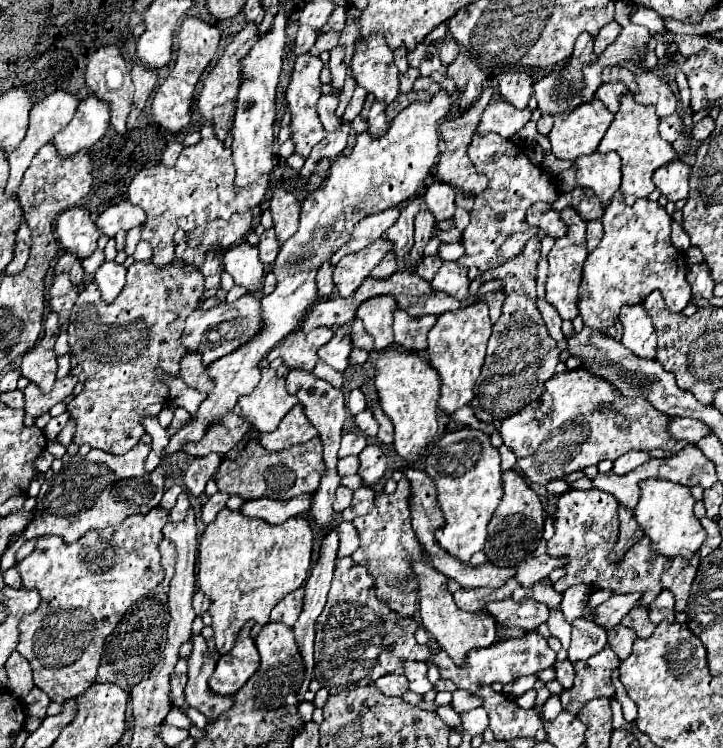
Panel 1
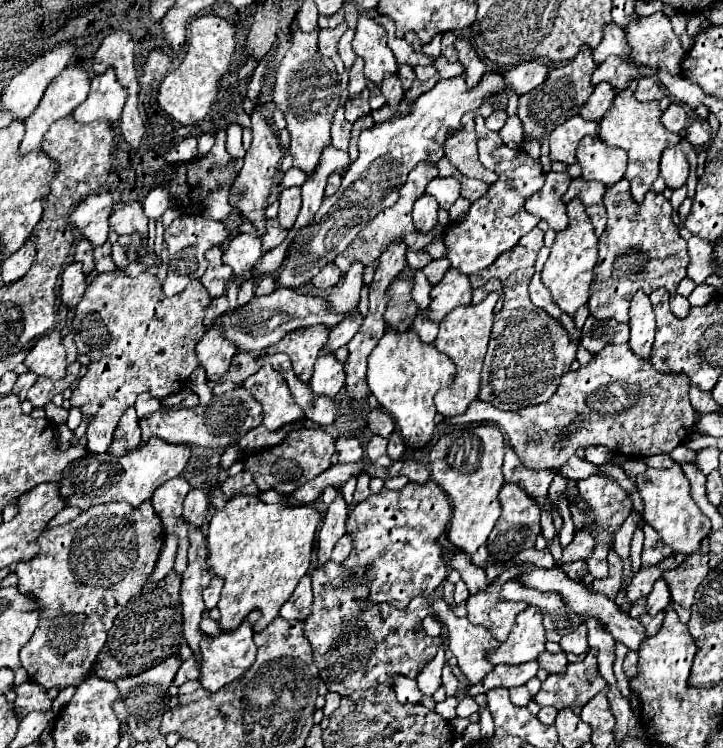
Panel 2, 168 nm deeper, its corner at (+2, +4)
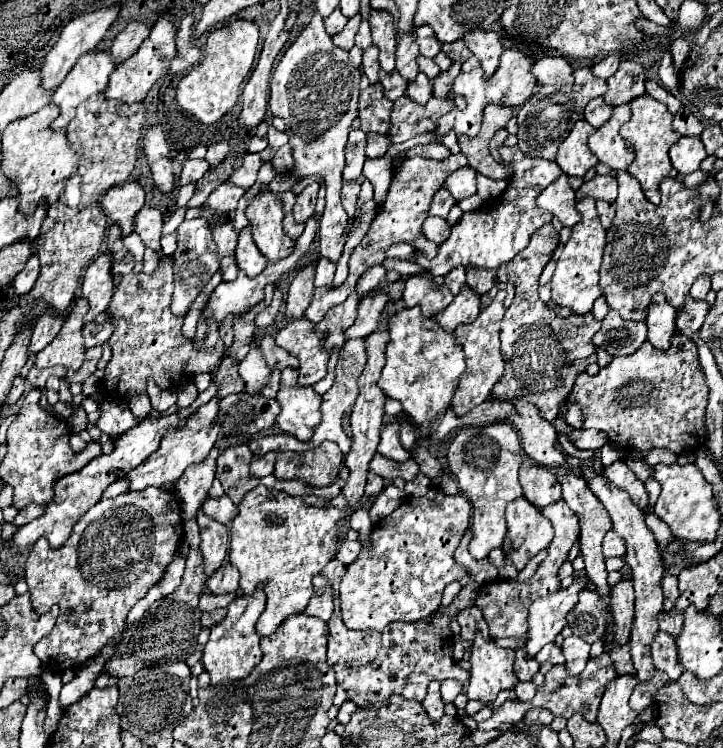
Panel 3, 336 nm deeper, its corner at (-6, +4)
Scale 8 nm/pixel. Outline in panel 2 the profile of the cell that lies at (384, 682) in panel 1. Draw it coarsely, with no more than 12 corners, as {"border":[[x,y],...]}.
{"border":[[399,677],[393,683],[399,703],[419,705],[423,693],[415,679]]}

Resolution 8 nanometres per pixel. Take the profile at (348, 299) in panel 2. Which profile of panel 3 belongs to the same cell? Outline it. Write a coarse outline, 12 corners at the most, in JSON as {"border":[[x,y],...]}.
{"border":[[361,295],[331,307],[317,329],[327,333],[325,347],[341,349],[343,331],[355,321]]}

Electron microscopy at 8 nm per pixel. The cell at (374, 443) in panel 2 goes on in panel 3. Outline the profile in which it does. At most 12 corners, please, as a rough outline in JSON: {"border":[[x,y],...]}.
{"border":[[399,425],[381,431],[377,453],[387,459],[407,461],[411,455],[399,443]]}

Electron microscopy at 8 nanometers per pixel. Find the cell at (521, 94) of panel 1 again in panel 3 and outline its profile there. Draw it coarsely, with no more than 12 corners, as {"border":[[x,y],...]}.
{"border":[[541,57],[531,73],[539,85],[565,85],[573,69],[565,57]]}

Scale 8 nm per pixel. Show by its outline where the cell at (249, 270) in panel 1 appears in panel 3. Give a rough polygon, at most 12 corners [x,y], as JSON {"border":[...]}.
{"border":[[251,227],[239,233],[235,259],[249,277],[265,269],[267,259],[259,255]]}

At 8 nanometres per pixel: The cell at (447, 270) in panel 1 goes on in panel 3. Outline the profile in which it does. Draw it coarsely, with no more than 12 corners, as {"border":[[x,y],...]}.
{"border":[[469,285],[435,321],[445,331],[471,323],[481,311],[479,295]]}

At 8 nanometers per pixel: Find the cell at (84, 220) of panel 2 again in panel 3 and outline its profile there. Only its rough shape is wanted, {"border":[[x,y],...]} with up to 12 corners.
{"border":[[123,183],[103,195],[109,221],[127,237],[143,207],[139,183]]}

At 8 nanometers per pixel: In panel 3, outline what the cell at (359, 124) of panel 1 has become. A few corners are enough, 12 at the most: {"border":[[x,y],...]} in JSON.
{"border":[[367,133],[367,157],[383,157],[391,141],[387,135]]}

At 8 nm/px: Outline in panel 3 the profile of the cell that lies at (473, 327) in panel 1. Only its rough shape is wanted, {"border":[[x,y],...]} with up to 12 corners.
{"border":[[505,291],[455,329],[467,371],[451,411],[461,417],[489,399],[503,375],[499,321]]}

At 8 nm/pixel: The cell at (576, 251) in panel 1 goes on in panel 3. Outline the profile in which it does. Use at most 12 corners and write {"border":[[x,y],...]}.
{"border":[[595,199],[577,201],[583,219],[557,261],[551,297],[577,315],[599,291],[607,233]]}

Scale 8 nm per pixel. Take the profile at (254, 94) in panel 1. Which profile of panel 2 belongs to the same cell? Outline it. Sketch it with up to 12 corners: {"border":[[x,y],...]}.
{"border":[[251,115],[253,143],[229,203],[265,235],[271,183],[283,159],[279,139]]}

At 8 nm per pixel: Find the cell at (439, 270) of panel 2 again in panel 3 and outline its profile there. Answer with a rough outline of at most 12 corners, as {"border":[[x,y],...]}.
{"border":[[465,267],[451,269],[445,275],[445,285],[457,295],[465,285]]}

